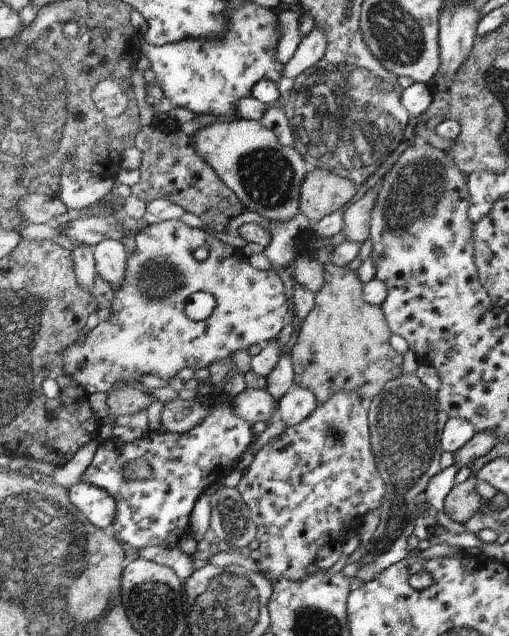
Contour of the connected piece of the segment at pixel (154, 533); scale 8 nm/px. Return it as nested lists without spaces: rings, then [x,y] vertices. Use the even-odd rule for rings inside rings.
[[[208,381],[197,386],[195,398],[208,407],[208,414],[192,430],[182,434],[149,431],[142,438],[127,443],[112,437],[101,442],[91,464],[84,470],[83,483],[102,488],[116,497],[116,518],[111,524],[120,543],[126,542],[139,550],[156,545],[176,547],[179,538],[191,534],[189,522],[198,496],[214,482],[214,478],[227,476],[239,466],[242,452],[254,438],[250,430],[252,423],[237,415],[232,400],[211,395]],[[140,458],[147,460],[152,476],[141,481],[126,481],[123,466]]]

